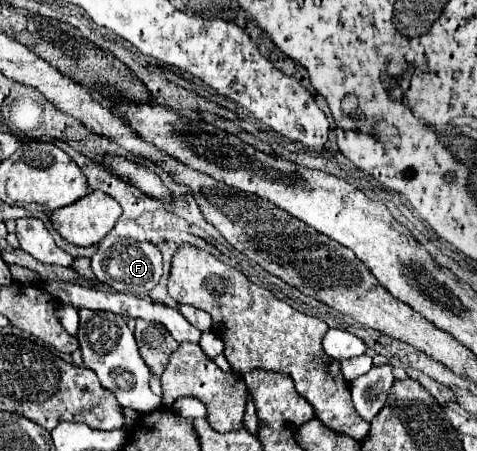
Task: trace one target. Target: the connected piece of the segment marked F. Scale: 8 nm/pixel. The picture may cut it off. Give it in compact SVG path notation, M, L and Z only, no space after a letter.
M107 235L101 243L97 253L91 257L91 269L99 283L109 285L113 291L123 291L137 297L147 297L147 293L159 283L161 279L161 251L149 241L135 241L123 239L115 235Z

